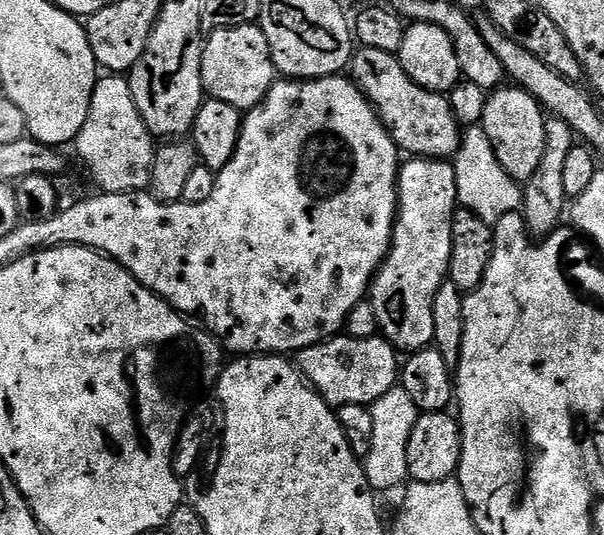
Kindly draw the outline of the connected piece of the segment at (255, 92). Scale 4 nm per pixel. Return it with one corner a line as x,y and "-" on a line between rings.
257,23
215,28
202,45
202,91
211,100
228,102
245,114
256,107
274,85
276,73
268,38

